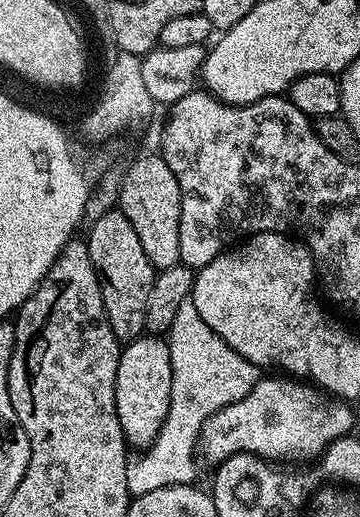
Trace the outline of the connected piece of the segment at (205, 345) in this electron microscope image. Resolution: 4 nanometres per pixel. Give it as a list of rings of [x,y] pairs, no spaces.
[[[190,301],[181,305],[181,313],[176,314],[165,338],[169,345],[173,373],[169,413],[151,446],[128,462],[127,488],[135,497],[162,487],[194,484],[199,432],[205,421],[225,409],[225,405],[241,401],[241,397],[250,393],[261,378],[260,368],[241,357],[241,353],[233,350],[221,337],[217,337],[217,333],[213,333],[213,329],[201,321],[197,305]]]

